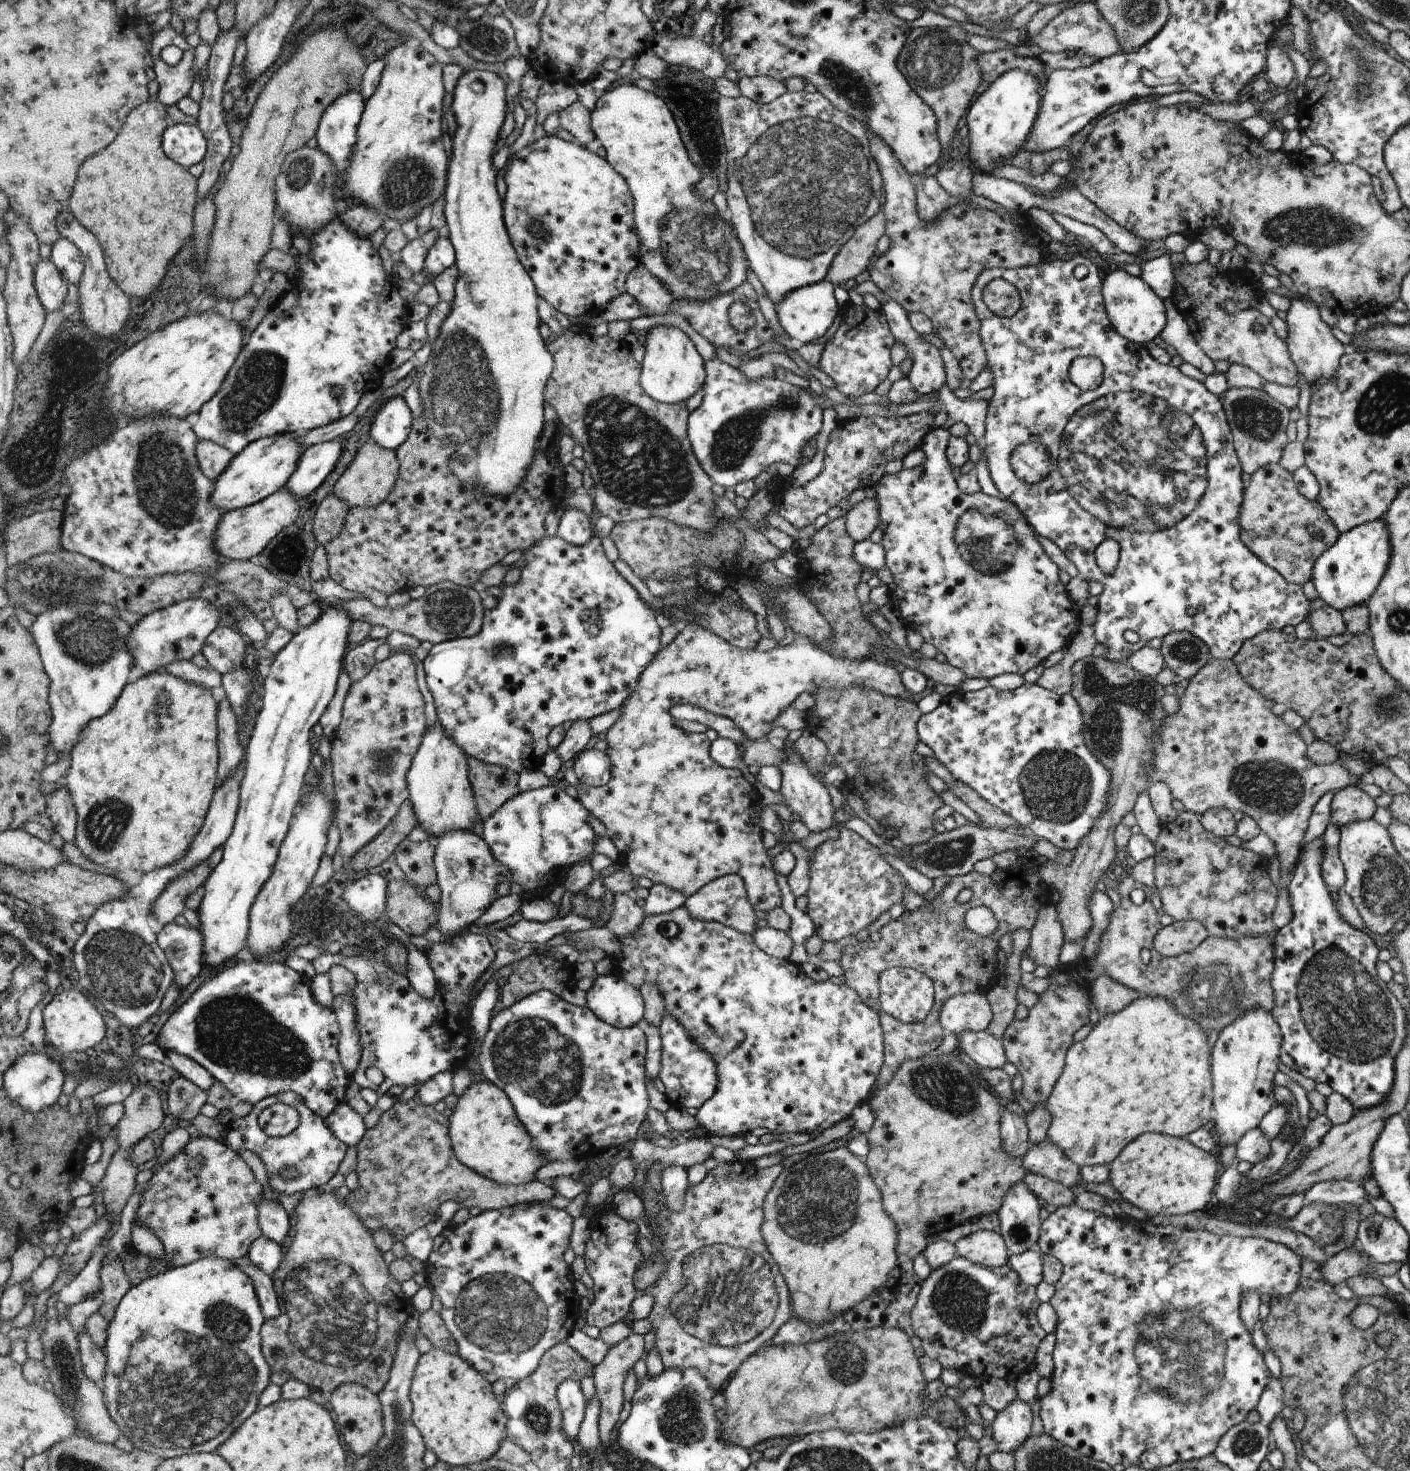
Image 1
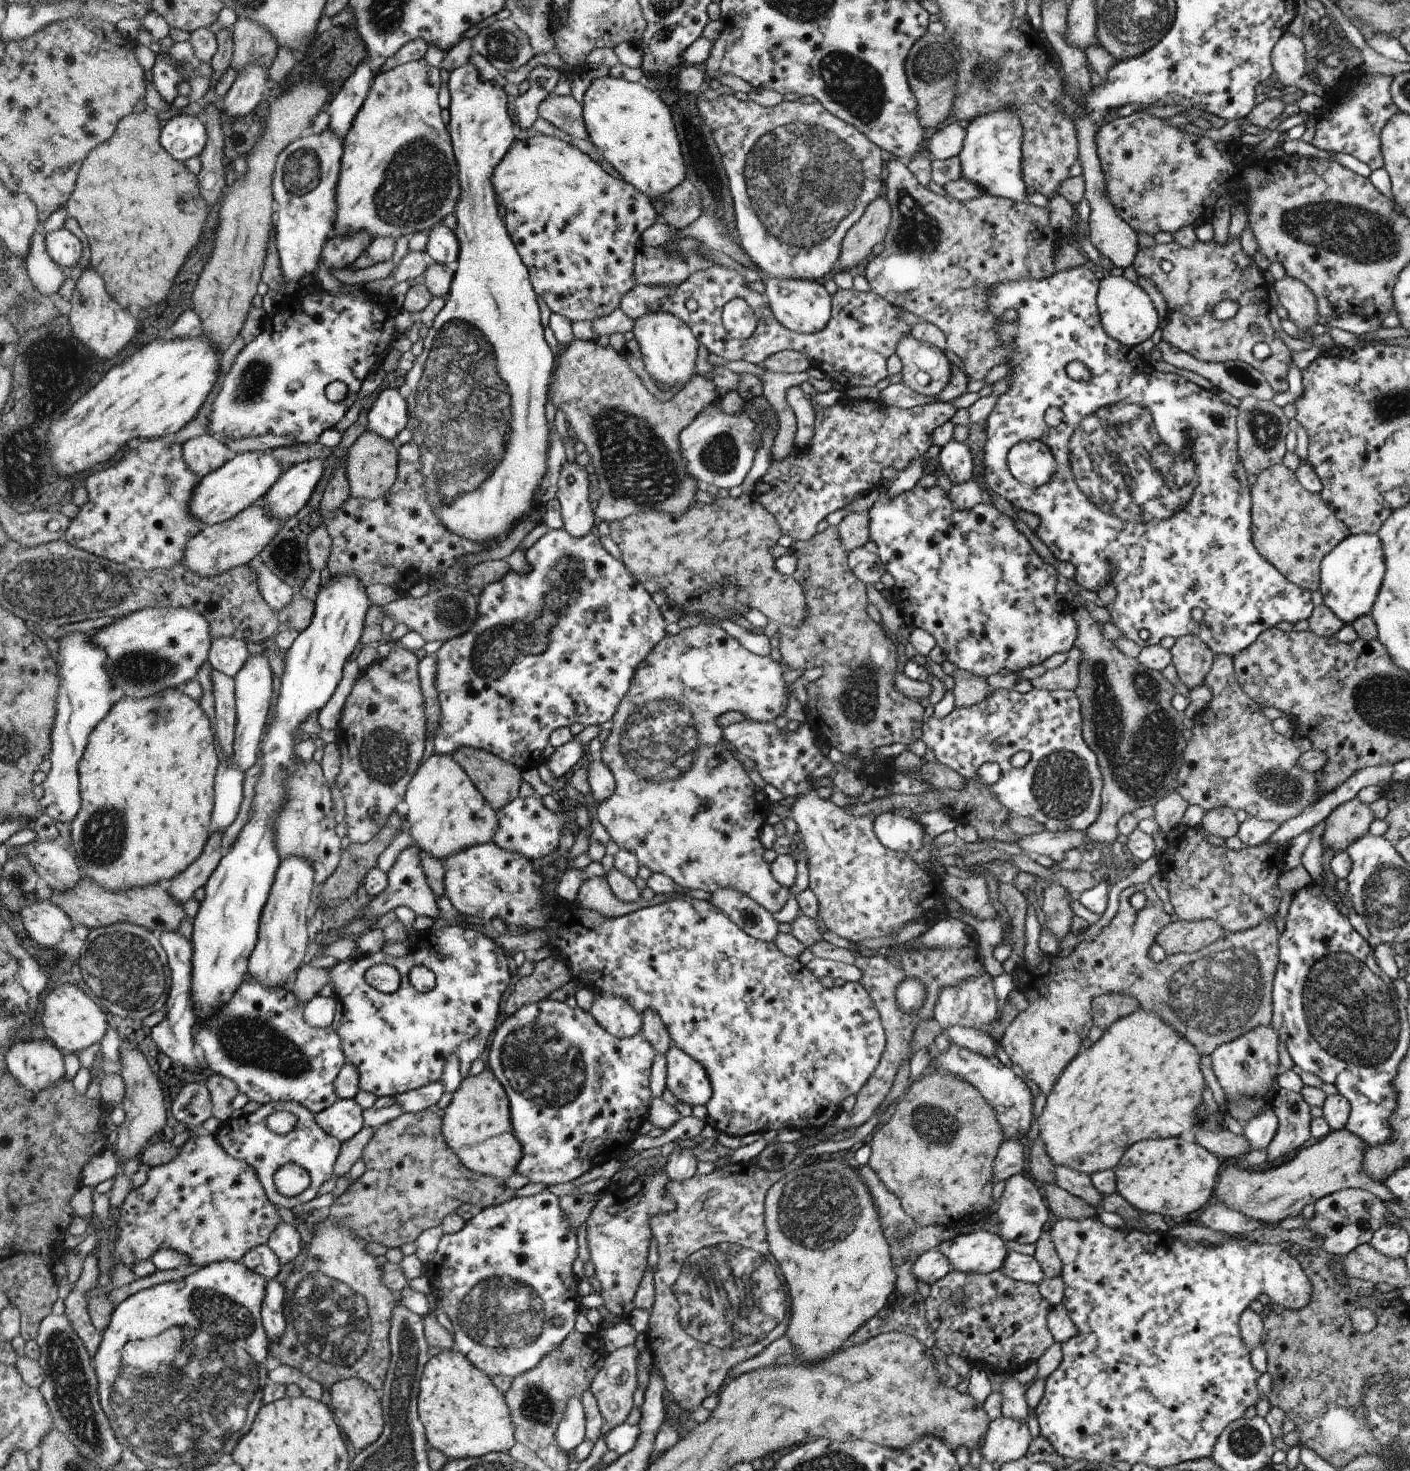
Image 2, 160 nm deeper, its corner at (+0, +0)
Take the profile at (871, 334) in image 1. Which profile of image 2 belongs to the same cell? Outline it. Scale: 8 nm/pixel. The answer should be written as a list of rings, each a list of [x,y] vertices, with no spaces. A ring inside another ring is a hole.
[[[712,265],[691,274],[678,286],[646,286],[637,284],[626,296],[622,310],[632,320],[644,313],[658,309],[674,313],[696,333],[710,353],[726,360],[746,360],[760,365],[769,356],[782,350],[798,350],[808,358],[810,365],[819,368],[832,383],[842,384],[847,389],[854,386],[875,386],[886,379],[887,360],[897,352],[902,337],[911,334],[913,325],[907,324],[901,317],[900,308],[890,304],[874,291],[860,292],[838,289],[833,296],[833,315],[821,331],[800,333],[786,328],[773,315],[768,299],[748,285],[742,274],[723,265]],[[732,299],[745,300],[757,316],[757,328],[746,340],[733,339],[723,327],[721,312],[723,306]],[[687,300],[698,304],[696,310],[688,310]]]

